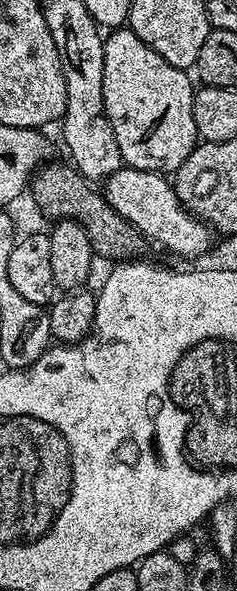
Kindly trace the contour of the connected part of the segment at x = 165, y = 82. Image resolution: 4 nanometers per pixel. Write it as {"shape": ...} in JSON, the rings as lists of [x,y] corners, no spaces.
{"shape":[[[123,26],[117,30],[111,31],[104,40],[104,110],[108,122],[112,126],[112,134],[116,134],[116,146],[120,146],[120,154],[122,155],[122,163],[127,168],[135,168],[136,170],[146,170],[163,174],[173,174],[186,161],[188,154],[192,154],[192,150],[197,148],[200,141],[198,131],[196,130],[196,122],[192,118],[192,102],[196,91],[195,85],[190,85],[190,80],[183,69],[172,66],[164,58],[160,58],[160,54],[156,54],[156,50],[152,50],[147,44],[140,39],[138,35],[130,31],[129,27]]]}

